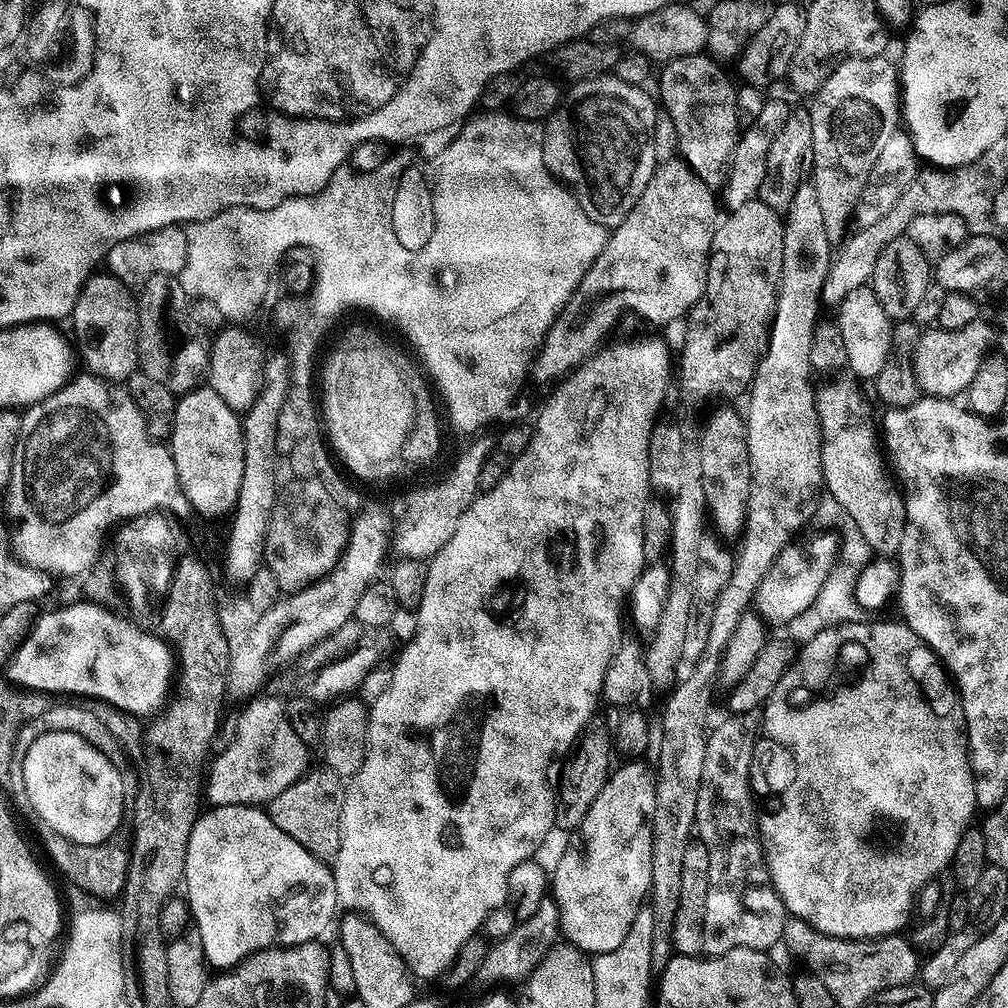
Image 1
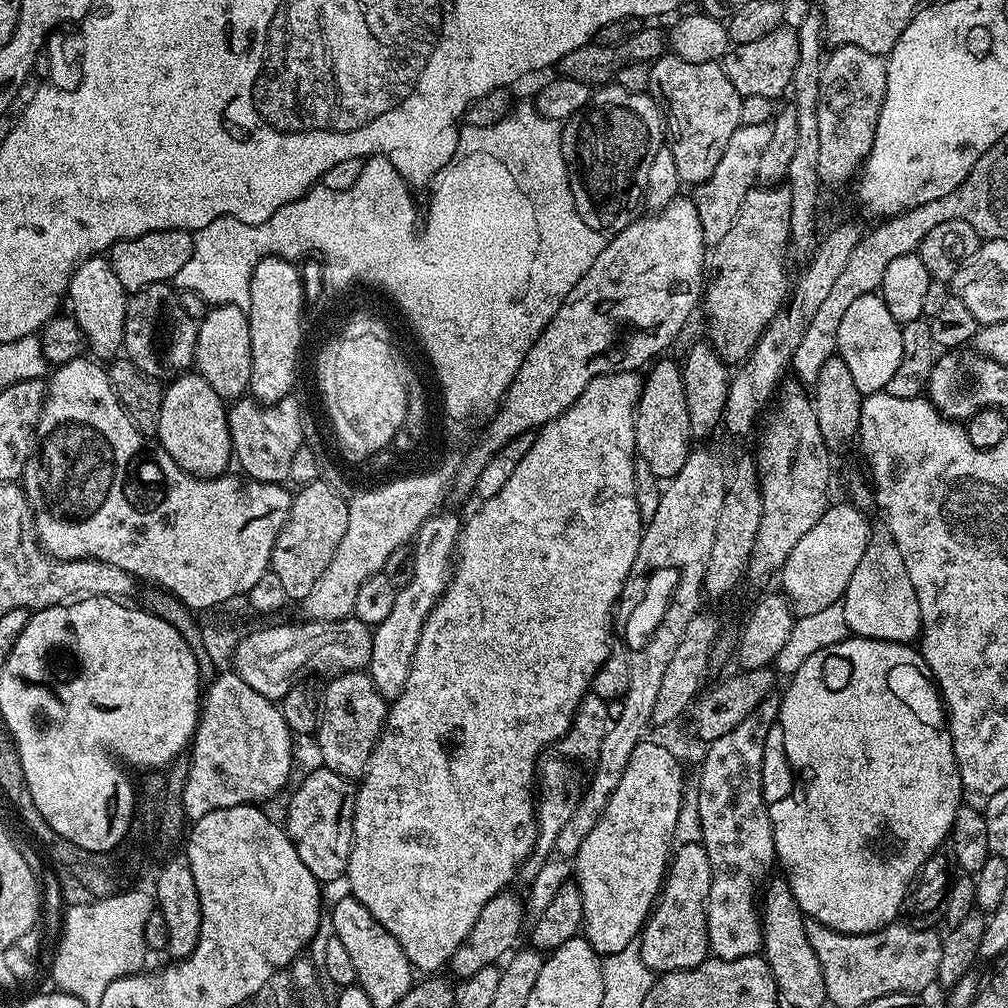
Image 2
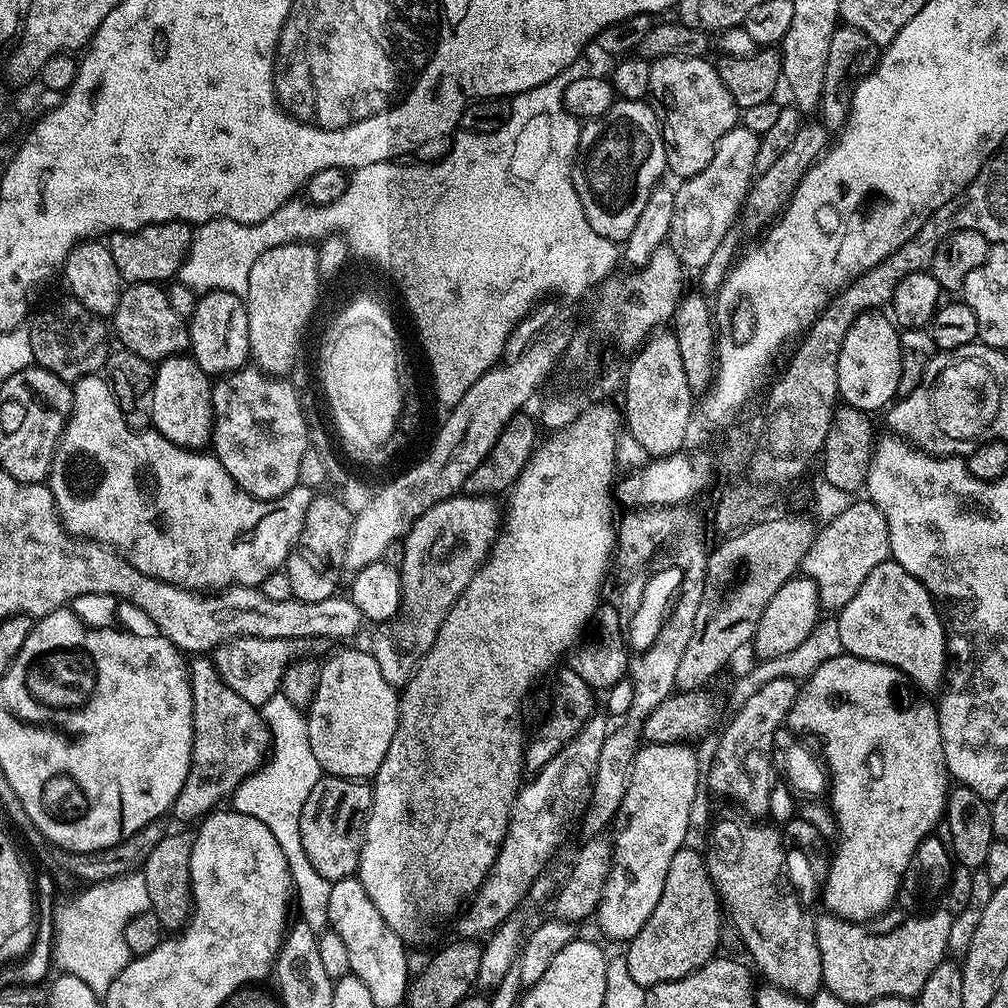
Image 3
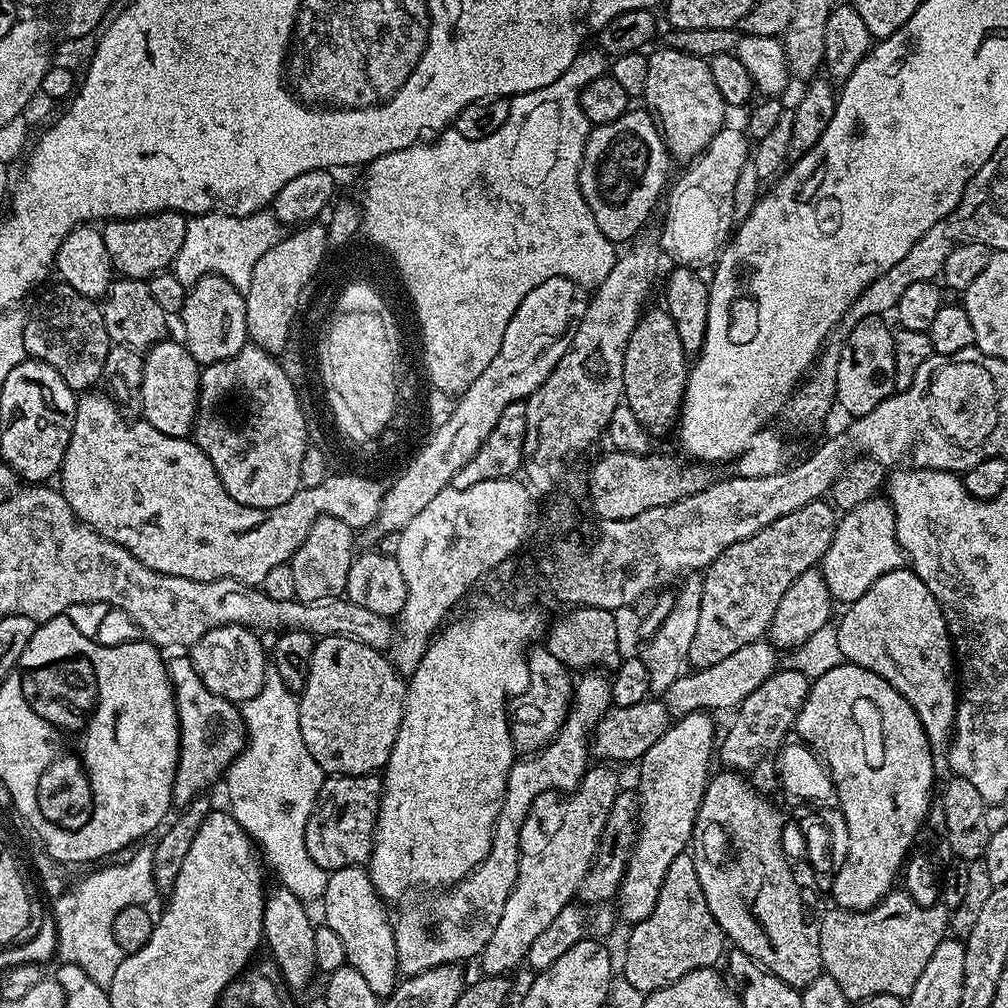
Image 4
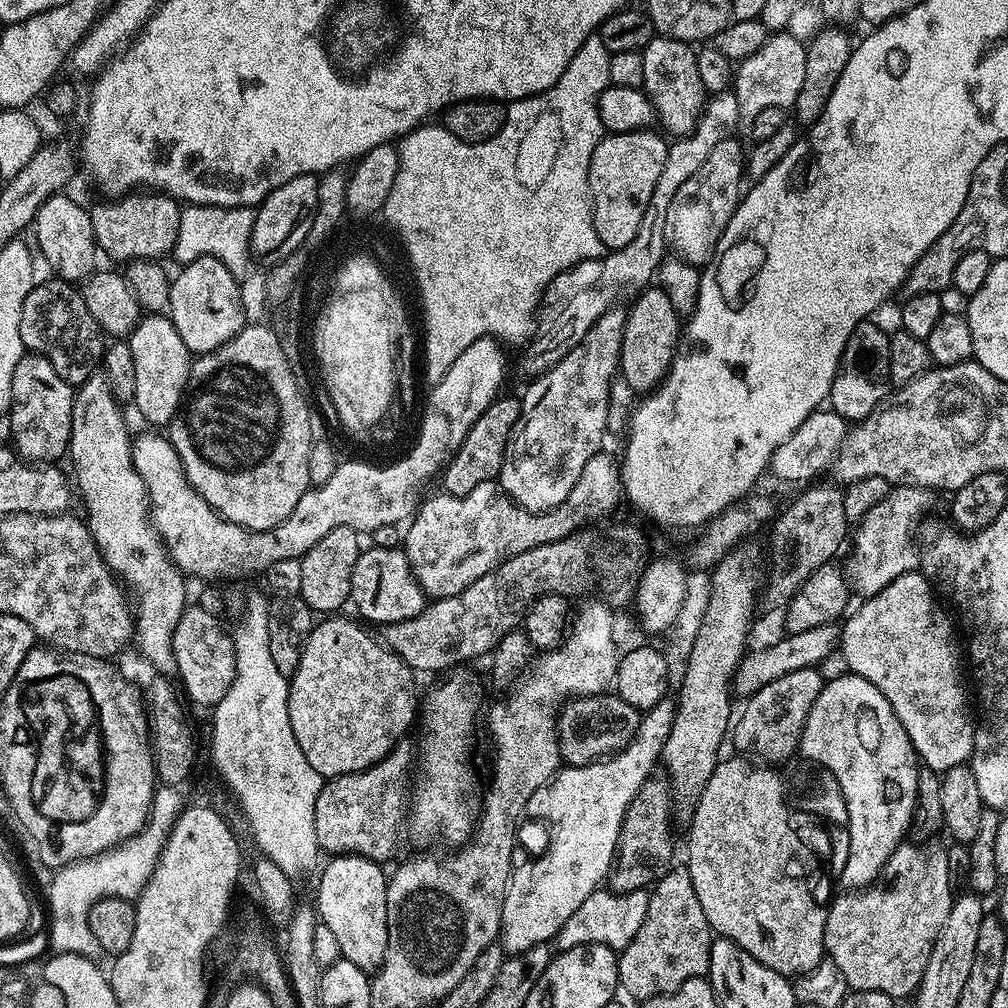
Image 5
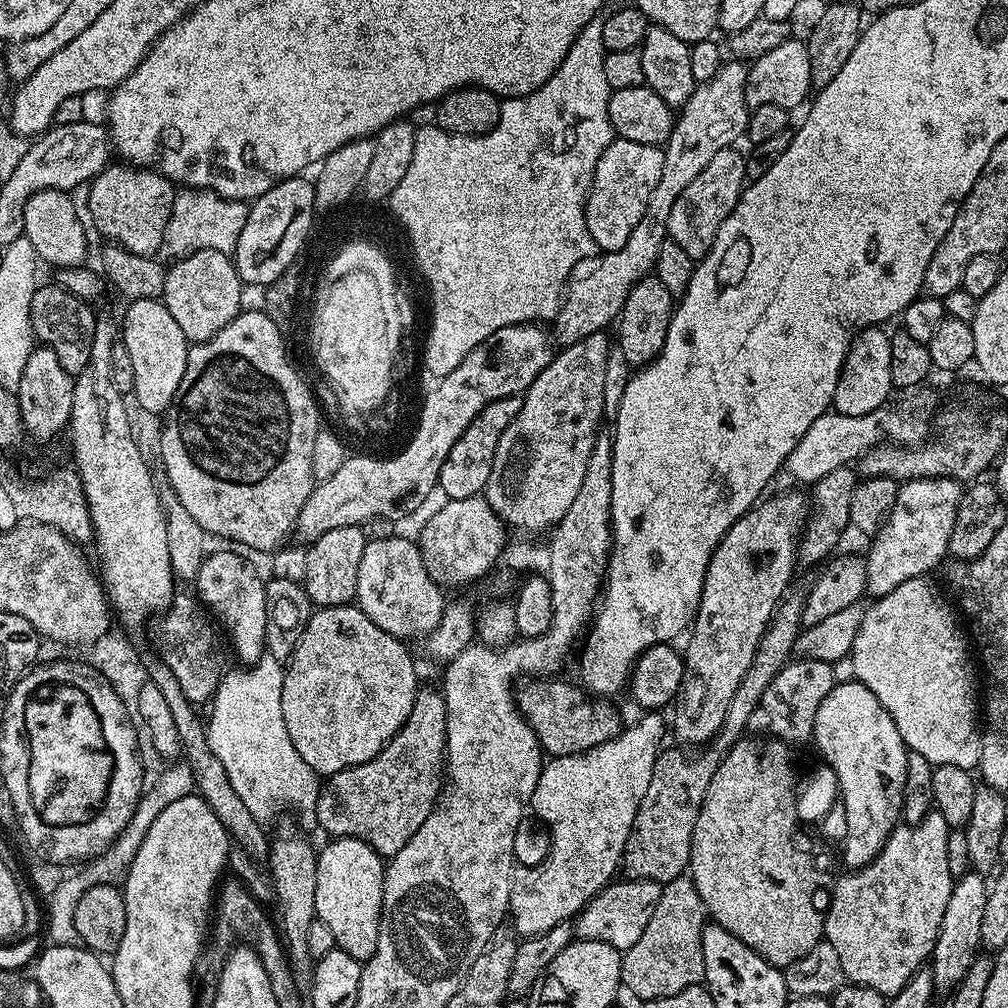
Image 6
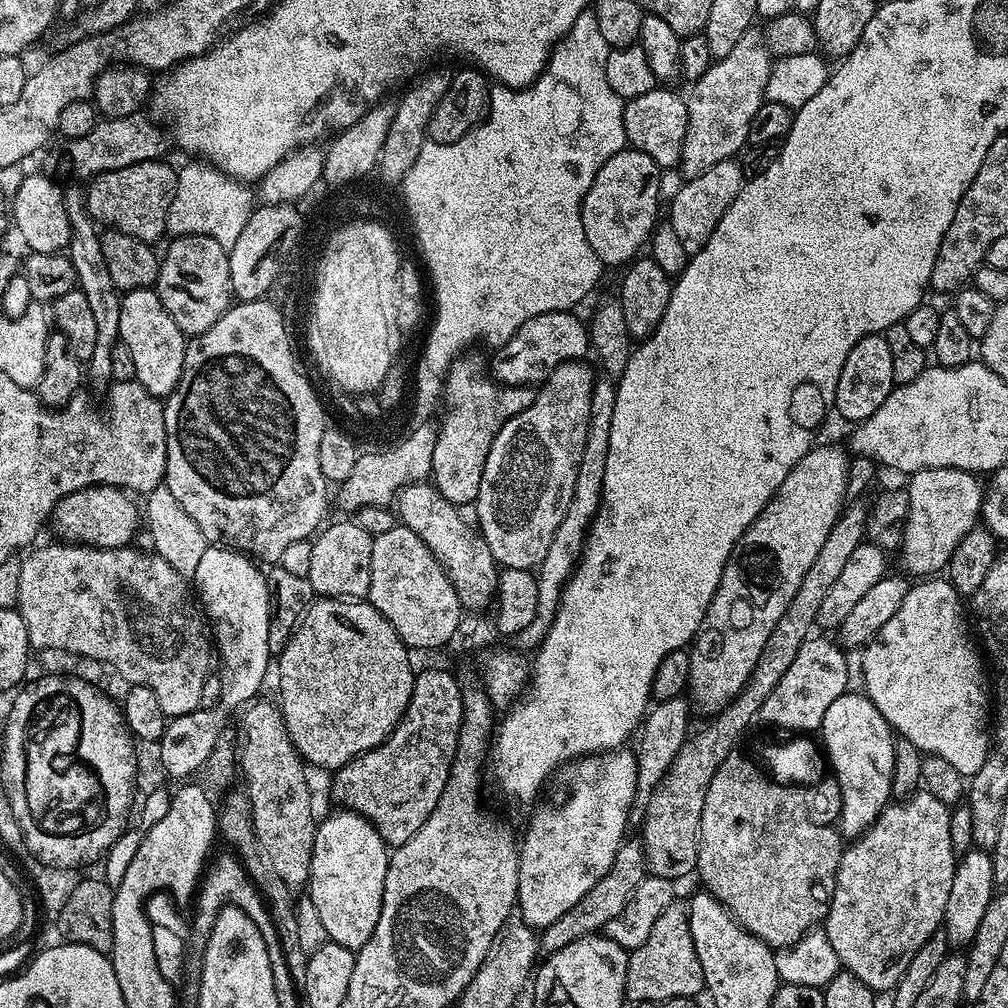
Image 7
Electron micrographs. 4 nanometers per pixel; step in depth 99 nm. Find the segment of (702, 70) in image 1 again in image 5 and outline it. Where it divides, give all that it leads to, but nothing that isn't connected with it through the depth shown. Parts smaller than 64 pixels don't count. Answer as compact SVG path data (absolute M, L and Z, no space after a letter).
M657 34L642 51L642 67L646 73L643 91L648 93L655 119L658 124L660 120L665 133L673 132L671 135L676 138L689 136L696 129L706 105L702 78L698 76L697 49L691 43Z

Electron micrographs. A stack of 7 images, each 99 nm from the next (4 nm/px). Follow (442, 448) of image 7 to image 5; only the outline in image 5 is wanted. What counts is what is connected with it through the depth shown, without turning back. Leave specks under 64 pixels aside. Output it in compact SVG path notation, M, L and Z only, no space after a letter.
M508 396L493 400L492 405L470 426L466 438L460 447L452 452L450 459L442 468L444 474L443 491L450 496L465 496L487 480L496 480L500 475L500 467L504 461L504 455L508 449L508 442L512 438L512 429L515 428L520 417L520 400L517 397Z

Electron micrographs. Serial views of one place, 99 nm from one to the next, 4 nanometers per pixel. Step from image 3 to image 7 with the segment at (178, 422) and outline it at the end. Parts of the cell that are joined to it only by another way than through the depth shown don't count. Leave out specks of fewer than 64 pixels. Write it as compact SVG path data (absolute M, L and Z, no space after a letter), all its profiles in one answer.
M155 287L135 288L120 301L120 340L130 346L137 382L155 396L166 398L178 386L184 369L186 337L162 306Z

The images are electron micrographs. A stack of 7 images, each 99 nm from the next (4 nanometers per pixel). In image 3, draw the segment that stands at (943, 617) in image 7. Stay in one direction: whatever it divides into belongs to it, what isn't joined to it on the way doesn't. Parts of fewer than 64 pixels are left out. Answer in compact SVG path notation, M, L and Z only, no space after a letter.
M889 558L874 566L862 586L858 586L854 598L846 602L835 619L847 655L889 664L903 672L921 693L935 693L943 685L948 640L944 636L940 609L932 603L926 586L897 560Z

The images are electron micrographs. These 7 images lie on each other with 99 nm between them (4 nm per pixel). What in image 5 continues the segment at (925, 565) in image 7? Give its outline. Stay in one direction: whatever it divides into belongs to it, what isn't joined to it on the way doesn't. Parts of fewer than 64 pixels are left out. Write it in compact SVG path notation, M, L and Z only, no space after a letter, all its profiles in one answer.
M903 486L889 487L888 496L870 510L855 525L854 535L851 537L852 553L846 563L846 579L851 591L867 598L878 594L894 578L907 572L914 572L920 566L920 552L918 544L912 541L912 523L919 518L924 507L928 504L929 493L923 488L906 488Z

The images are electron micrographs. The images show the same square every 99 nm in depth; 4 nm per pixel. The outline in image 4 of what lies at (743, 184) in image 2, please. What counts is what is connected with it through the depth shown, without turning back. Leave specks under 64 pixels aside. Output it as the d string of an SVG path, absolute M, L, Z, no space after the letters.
M731 126L721 128L710 146L685 167L688 169L677 178L676 185L674 180L667 193L668 213L664 216L664 229L658 232L658 243L663 255L676 260L672 262L677 265L697 270L703 269L703 264L711 265L733 231L736 187L750 160L749 137L741 129L740 132Z

